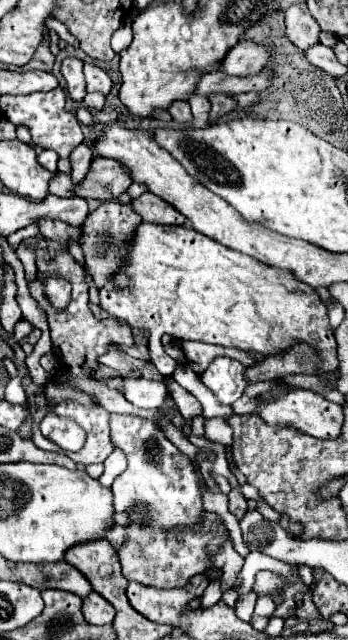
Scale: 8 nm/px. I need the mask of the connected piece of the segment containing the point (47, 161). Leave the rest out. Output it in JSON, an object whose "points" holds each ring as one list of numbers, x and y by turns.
{"points":[[42,150,42,152,36,156,36,160,38,160,40,166,44,166,46,170,56,172,56,162,58,162,58,154,56,154,56,152,52,152,52,150]]}

